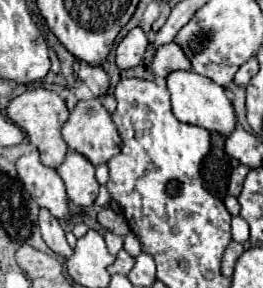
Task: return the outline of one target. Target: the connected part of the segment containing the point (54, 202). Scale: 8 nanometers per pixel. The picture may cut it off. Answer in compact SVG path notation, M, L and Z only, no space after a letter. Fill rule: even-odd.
M36 149L22 155L16 163L16 169L26 191L40 207L46 207L60 221L72 219L64 181L60 179L56 169L42 165L40 153Z

